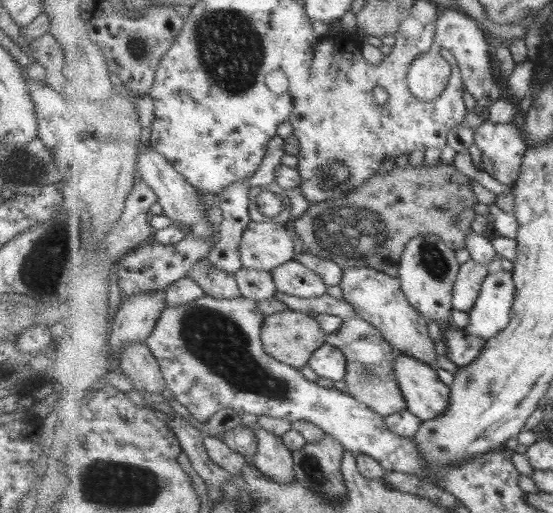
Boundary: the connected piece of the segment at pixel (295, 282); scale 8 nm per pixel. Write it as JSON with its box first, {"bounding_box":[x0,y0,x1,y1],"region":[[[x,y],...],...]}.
{"bounding_box":[271,260,329,298],"region":[[[298,260],[288,261],[271,273],[280,292],[305,298],[318,298],[327,294],[329,286],[322,277]]]}

